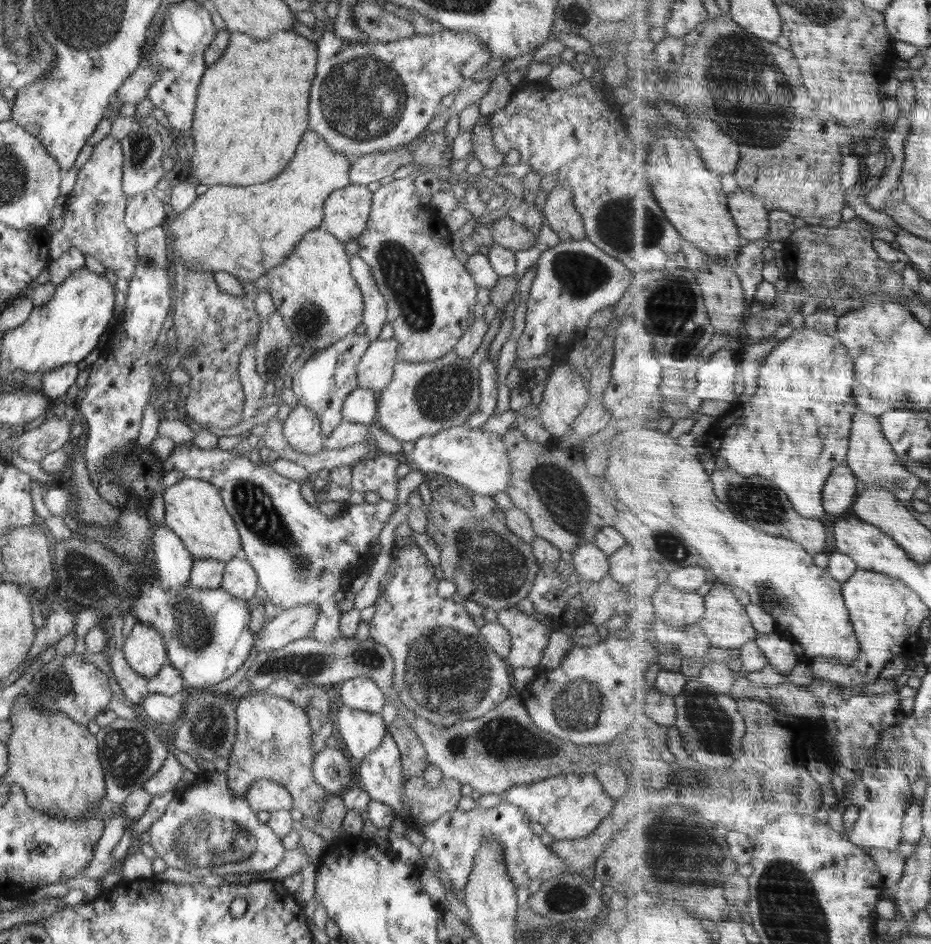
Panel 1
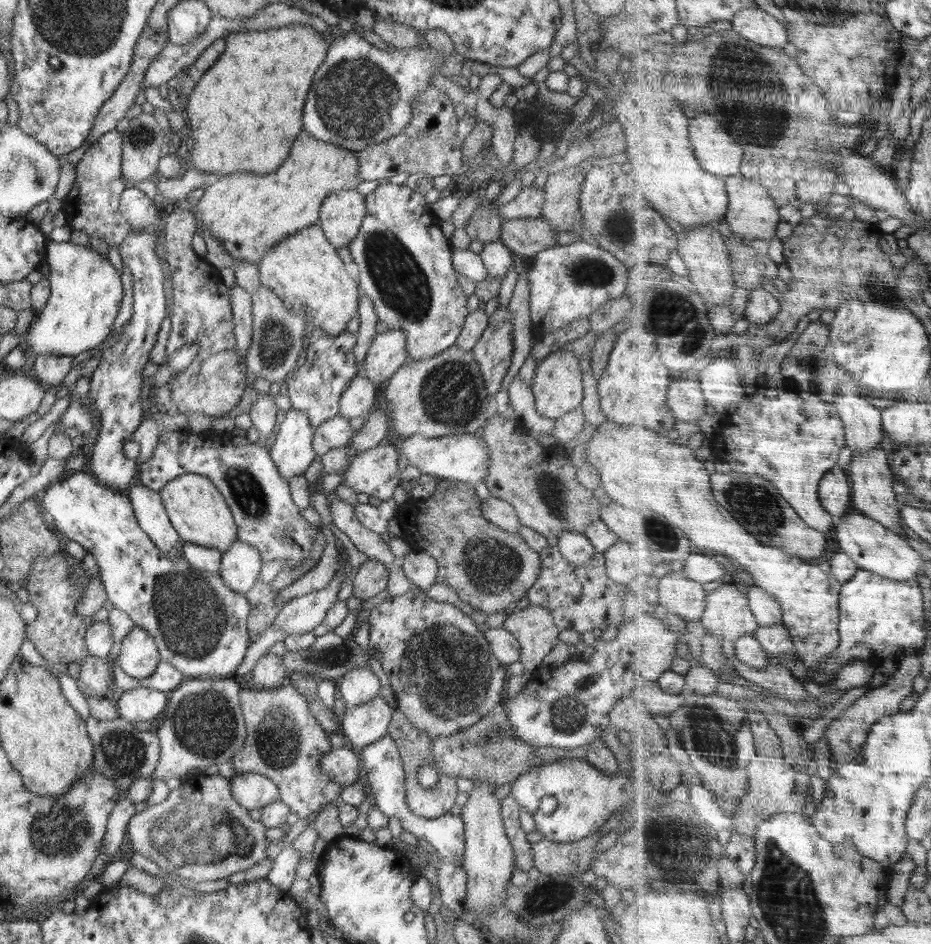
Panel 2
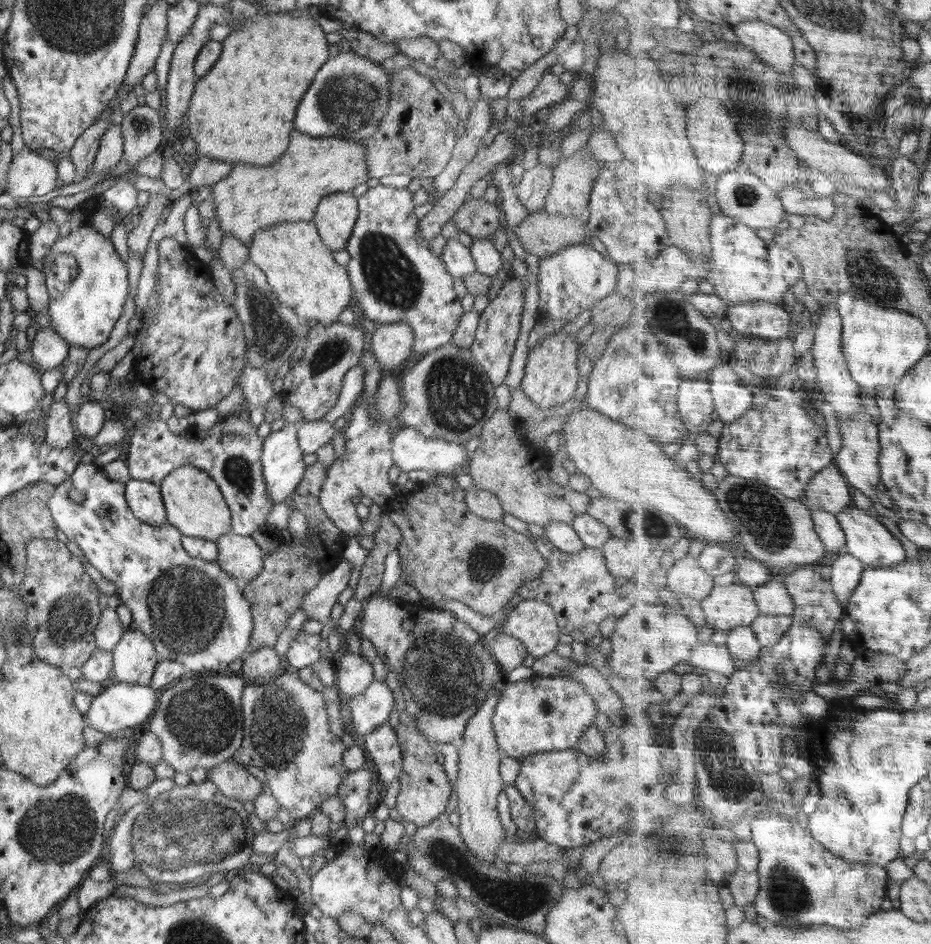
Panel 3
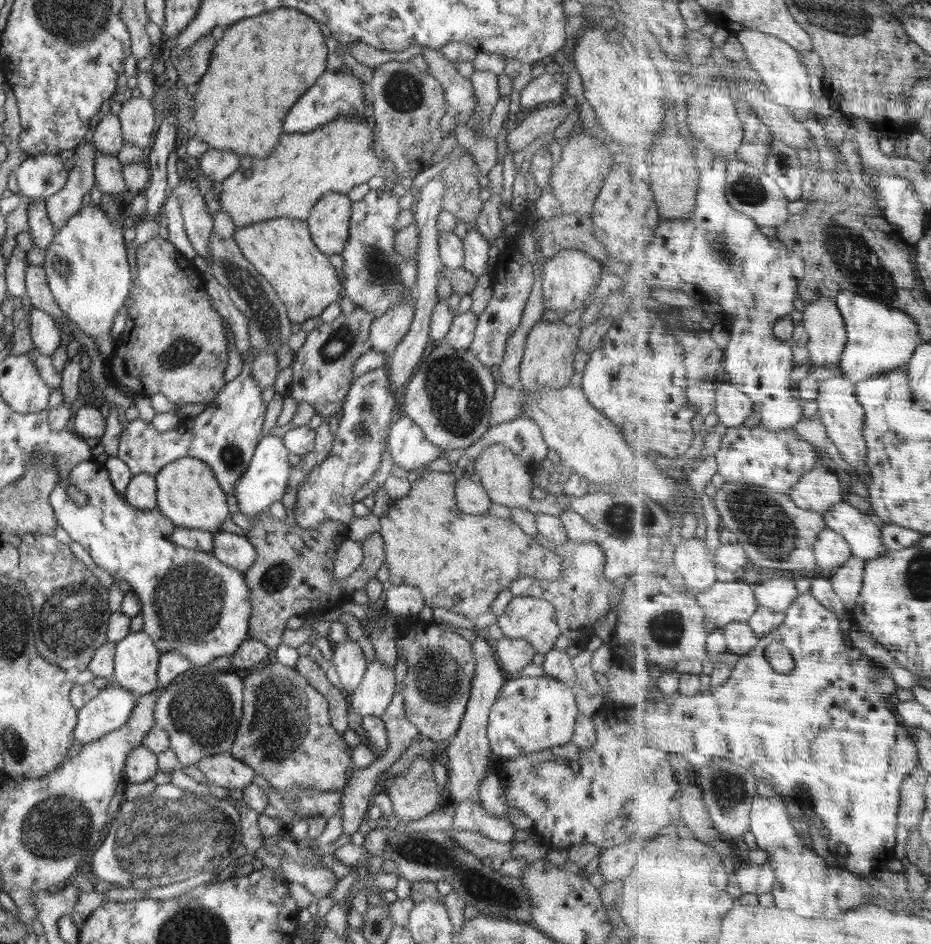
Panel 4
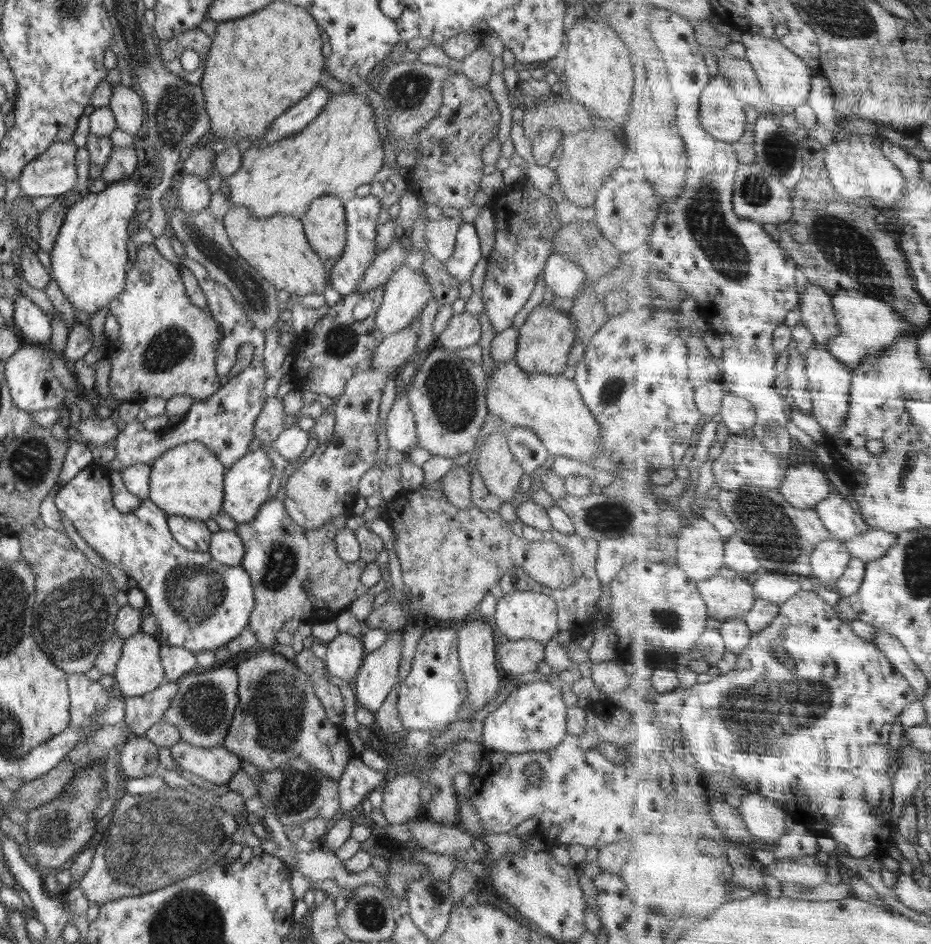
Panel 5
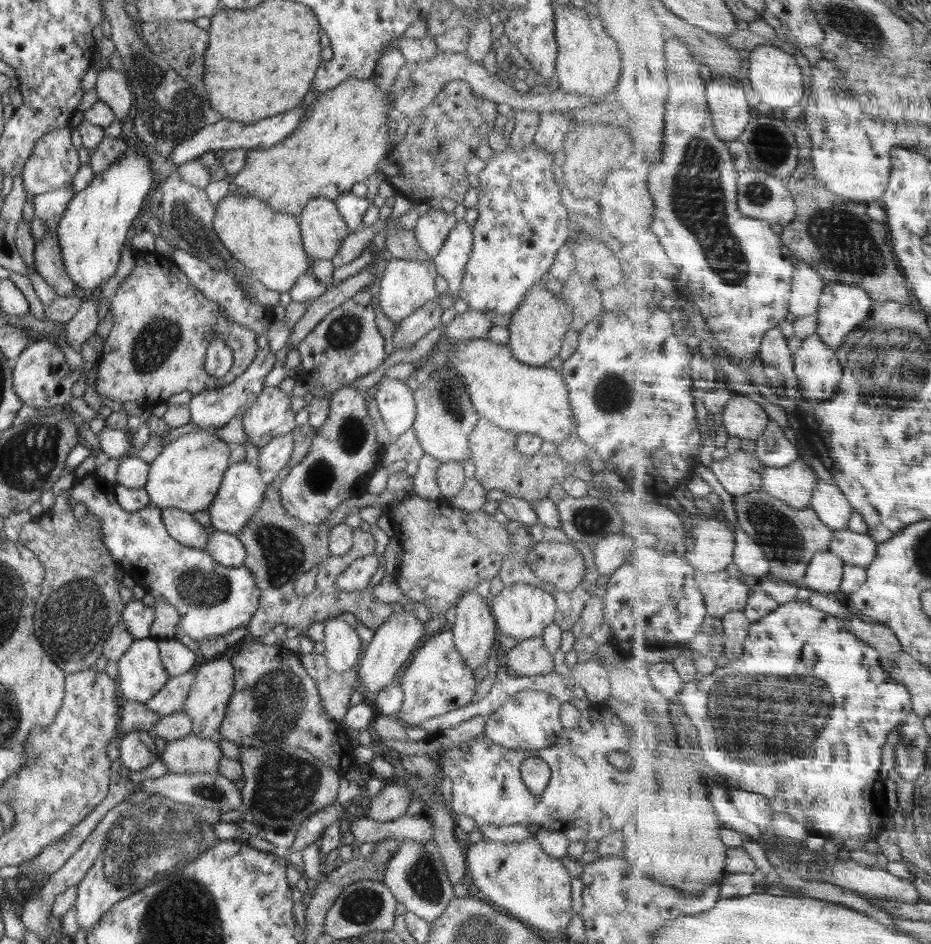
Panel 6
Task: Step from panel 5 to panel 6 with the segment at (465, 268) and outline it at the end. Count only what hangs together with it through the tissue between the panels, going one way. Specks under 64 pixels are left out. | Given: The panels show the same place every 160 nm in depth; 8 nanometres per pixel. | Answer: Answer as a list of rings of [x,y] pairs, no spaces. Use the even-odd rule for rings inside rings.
[[[463,221],[450,230],[442,248],[432,258],[437,274],[443,276],[448,282],[448,290],[452,295],[460,290],[464,267],[472,252],[472,228]]]

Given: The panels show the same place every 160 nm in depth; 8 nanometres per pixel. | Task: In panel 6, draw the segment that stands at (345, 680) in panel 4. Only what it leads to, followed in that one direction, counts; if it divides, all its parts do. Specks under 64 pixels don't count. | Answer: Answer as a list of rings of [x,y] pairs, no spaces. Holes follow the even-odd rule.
[[[340,617],[327,618],[323,623],[327,666],[341,674],[356,670],[364,645],[356,629]]]

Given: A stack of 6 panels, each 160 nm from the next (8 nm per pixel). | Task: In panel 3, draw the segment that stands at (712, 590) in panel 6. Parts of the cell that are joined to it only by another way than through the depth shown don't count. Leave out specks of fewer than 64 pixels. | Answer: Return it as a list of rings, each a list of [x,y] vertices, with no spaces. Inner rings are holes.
[[[738,581],[727,586],[716,586],[701,606],[708,622],[707,632],[730,632],[738,627],[751,626],[762,614],[755,588]]]

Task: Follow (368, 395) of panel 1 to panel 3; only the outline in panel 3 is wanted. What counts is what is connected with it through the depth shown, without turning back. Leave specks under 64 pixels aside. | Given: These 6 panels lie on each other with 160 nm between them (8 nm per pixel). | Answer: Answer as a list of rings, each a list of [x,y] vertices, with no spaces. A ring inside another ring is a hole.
[[[360,365],[353,366],[343,378],[343,385],[334,407],[322,418],[322,421],[334,423],[340,418],[347,417],[362,396],[365,370]]]

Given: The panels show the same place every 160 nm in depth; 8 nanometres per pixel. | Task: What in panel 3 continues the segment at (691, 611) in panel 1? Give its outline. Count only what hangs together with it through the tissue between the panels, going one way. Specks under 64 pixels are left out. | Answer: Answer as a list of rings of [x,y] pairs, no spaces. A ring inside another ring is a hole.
[[[684,558],[669,573],[669,584],[665,596],[671,601],[690,596],[698,602],[707,599],[715,589],[714,577],[700,566],[698,558]],[[676,568],[676,572],[674,572]]]

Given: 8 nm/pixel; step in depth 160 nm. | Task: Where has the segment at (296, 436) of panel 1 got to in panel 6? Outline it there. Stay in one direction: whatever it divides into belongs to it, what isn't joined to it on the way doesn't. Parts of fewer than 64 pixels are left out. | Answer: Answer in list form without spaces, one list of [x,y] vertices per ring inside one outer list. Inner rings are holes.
[[[245,461],[228,466],[216,498],[212,500],[207,510],[211,526],[214,526],[217,531],[238,534],[246,526],[248,520],[254,516],[254,513],[260,509],[266,486],[256,463],[250,464]]]

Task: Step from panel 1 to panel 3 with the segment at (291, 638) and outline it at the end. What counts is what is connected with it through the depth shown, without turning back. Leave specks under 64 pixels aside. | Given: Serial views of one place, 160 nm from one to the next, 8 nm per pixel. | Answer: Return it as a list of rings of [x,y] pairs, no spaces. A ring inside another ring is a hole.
[[[343,559],[329,571],[318,584],[310,589],[303,598],[301,608],[306,612],[308,620],[318,620],[323,625],[328,622],[334,604],[338,602],[338,595],[344,592],[351,577],[352,564]]]

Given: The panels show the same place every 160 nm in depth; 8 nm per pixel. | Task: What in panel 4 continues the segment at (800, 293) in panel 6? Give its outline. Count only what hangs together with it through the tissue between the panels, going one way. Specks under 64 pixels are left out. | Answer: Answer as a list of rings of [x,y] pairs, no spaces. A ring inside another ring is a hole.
[[[816,299],[806,304],[803,324],[811,339],[807,348],[813,362],[820,367],[842,364],[849,334],[847,320],[835,299]]]

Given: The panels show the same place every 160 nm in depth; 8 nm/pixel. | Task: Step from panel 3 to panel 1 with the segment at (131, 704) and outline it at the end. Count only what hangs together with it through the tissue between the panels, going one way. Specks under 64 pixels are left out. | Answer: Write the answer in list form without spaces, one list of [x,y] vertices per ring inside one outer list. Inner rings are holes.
[[[149,694],[139,704],[148,718],[157,723],[165,723],[172,727],[177,718],[184,714],[183,700],[179,696],[166,696],[161,694]]]

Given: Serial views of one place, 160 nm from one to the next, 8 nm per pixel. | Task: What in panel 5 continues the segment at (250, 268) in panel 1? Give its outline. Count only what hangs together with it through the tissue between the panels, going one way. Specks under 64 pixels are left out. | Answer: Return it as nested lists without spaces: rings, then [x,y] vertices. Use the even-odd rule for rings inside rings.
[[[358,89],[356,93],[352,92],[349,94],[334,94],[331,99],[327,100],[322,111],[320,111],[314,120],[306,128],[303,128],[300,132],[290,135],[290,138],[284,138],[280,140],[278,144],[268,144],[254,147],[243,147],[241,156],[240,168],[229,177],[225,178],[223,183],[224,190],[227,192],[228,198],[233,202],[232,207],[246,207],[250,216],[254,216],[256,219],[269,218],[275,215],[288,215],[296,216],[296,219],[302,219],[306,211],[309,209],[311,202],[319,196],[337,196],[341,197],[345,192],[354,192],[361,184],[371,184],[374,180],[376,173],[384,166],[384,151],[382,148],[383,141],[380,139],[378,129],[375,125],[374,111],[370,106],[368,97],[364,94],[362,89]]]

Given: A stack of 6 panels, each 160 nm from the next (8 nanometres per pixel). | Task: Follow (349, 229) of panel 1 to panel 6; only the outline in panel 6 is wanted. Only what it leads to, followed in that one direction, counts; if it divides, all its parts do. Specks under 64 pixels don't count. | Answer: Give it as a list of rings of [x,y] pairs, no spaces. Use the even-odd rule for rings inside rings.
[[[316,198],[308,201],[304,210],[297,216],[306,254],[312,260],[332,260],[342,246],[343,240],[351,233],[333,200]]]

